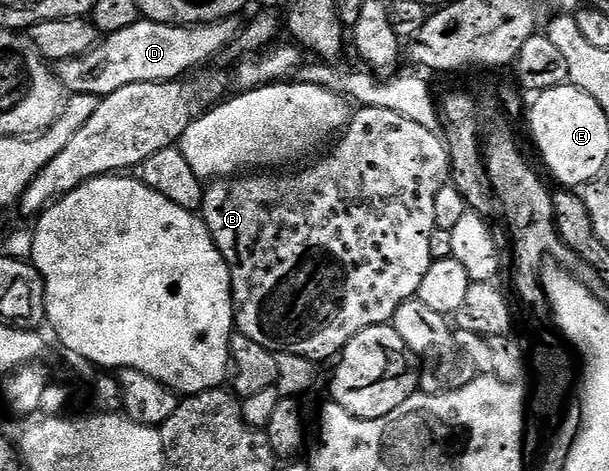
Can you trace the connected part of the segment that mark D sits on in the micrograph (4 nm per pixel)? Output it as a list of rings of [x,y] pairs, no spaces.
[[[233,16],[220,22],[205,22],[202,26],[171,26],[141,20],[97,41],[82,56],[55,63],[54,73],[69,95],[89,94],[98,100],[110,92],[118,92],[118,88],[126,88],[126,84],[174,82],[200,68],[195,66],[210,61],[227,46],[231,47],[242,30],[240,20]]]

